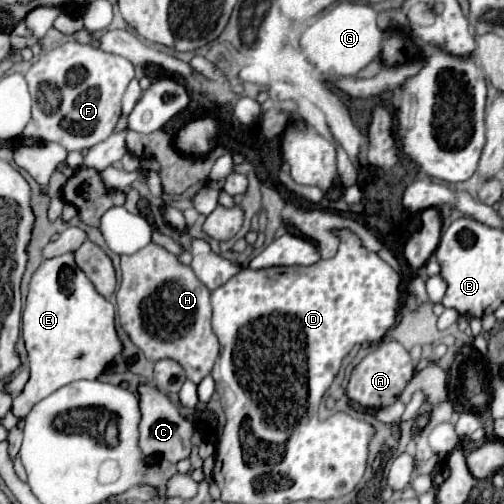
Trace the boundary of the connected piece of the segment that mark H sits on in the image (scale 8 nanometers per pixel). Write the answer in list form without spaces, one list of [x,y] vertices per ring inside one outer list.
[[[153,243],[133,255],[123,255],[121,273],[123,281],[117,291],[117,313],[123,331],[149,361],[155,363],[163,357],[179,361],[187,377],[199,383],[211,373],[219,355],[219,343],[211,329],[209,289],[195,277],[191,267],[181,265],[173,253]]]

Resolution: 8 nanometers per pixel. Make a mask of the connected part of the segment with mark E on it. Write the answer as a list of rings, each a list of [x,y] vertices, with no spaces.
[[[73,253],[43,259],[31,277],[23,309],[23,339],[29,351],[31,379],[25,389],[13,397],[11,411],[23,419],[37,401],[59,387],[77,379],[97,379],[123,349],[115,333],[113,317],[115,307],[75,265]]]

